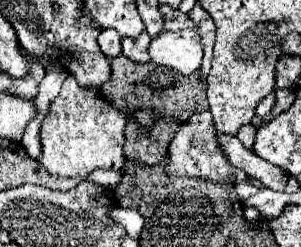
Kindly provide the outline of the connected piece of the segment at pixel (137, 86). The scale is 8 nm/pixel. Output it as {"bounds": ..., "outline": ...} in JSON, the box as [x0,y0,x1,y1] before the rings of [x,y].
{"bounds":[102,56,208,166],"outline":[[[124,56],[110,58],[110,68],[112,68],[112,76],[106,84],[102,84],[102,96],[108,102],[112,102],[116,108],[124,110],[126,114],[132,114],[138,108],[154,108],[160,114],[158,122],[154,124],[154,130],[150,132],[150,138],[146,134],[142,134],[142,130],[136,122],[128,122],[124,156],[136,164],[158,166],[164,160],[166,146],[170,144],[170,140],[174,138],[174,132],[180,128],[180,124],[186,120],[186,116],[208,110],[206,82],[200,80],[200,72],[194,74],[192,78],[184,78],[182,74],[176,74],[174,70],[156,66],[154,62],[138,64]]]}

